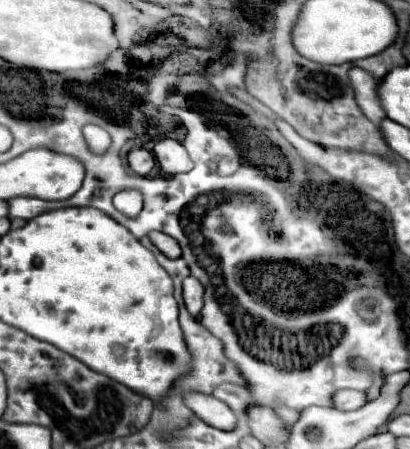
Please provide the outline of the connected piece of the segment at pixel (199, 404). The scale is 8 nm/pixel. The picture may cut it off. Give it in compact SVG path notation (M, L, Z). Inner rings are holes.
M191 392L191 394L185 394L185 402L203 422L207 422L213 428L233 430L237 426L237 416L233 414L233 410L225 402L213 396Z

